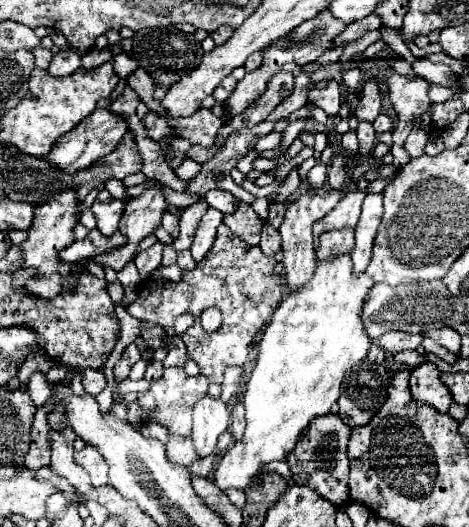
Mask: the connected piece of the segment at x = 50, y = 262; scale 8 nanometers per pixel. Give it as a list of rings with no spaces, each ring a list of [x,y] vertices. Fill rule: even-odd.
[[[67,188],[59,194],[55,194],[45,204],[35,208],[35,218],[33,218],[33,226],[29,228],[29,238],[23,242],[23,254],[25,254],[23,266],[33,266],[39,274],[37,278],[27,282],[27,290],[31,294],[41,296],[41,298],[55,298],[61,292],[61,284],[63,284],[65,276],[69,276],[69,272],[73,270],[73,264],[63,262],[59,258],[59,252],[65,250],[69,244],[73,244],[73,240],[75,240],[73,228],[77,224],[79,214],[81,214],[81,208],[79,208],[75,188]]]

